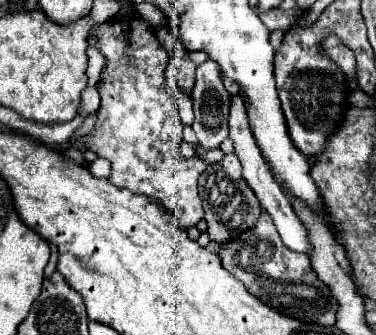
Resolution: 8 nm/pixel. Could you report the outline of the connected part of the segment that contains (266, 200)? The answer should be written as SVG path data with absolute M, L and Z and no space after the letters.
M230 95L230 119L228 119L228 127L230 127L230 139L234 143L234 153L238 155L240 163L242 163L242 177L244 181L252 187L252 191L256 193L260 205L268 211L268 215L272 217L282 241L292 249L292 251L302 251L302 253L308 253L310 251L310 245L308 245L308 235L304 233L306 229L300 225L292 205L290 205L290 199L288 195L284 193L282 185L272 177L272 169L268 169L268 163L264 161L258 145L256 145L256 139L252 135L252 129L248 125L248 117L246 117L246 105L244 105L244 99L240 99L238 95Z

